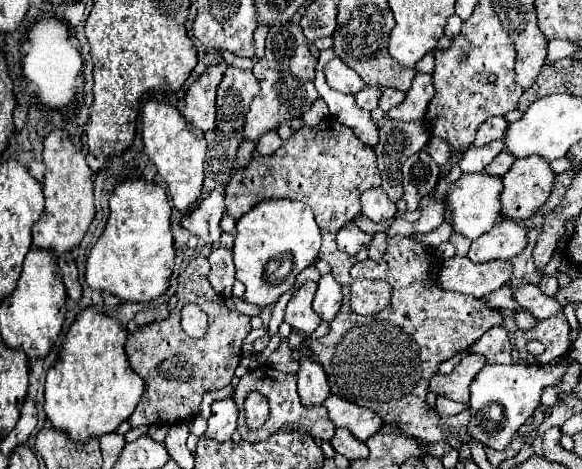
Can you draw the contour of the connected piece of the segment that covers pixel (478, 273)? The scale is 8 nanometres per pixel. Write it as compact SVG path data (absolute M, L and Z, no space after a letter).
M453 257L441 263L437 285L445 291L457 291L471 297L483 297L499 289L511 279L513 265L509 261L473 263L469 257Z

